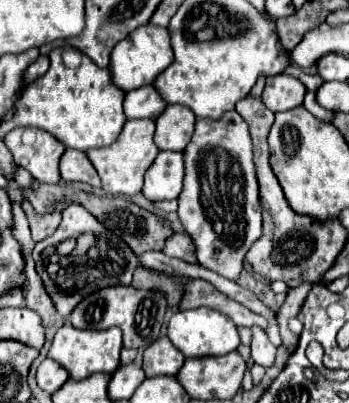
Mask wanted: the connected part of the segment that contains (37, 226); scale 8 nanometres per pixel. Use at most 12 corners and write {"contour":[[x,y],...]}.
{"contour":[[22,203],[34,241],[50,237],[60,225],[60,213],[38,215]]}

